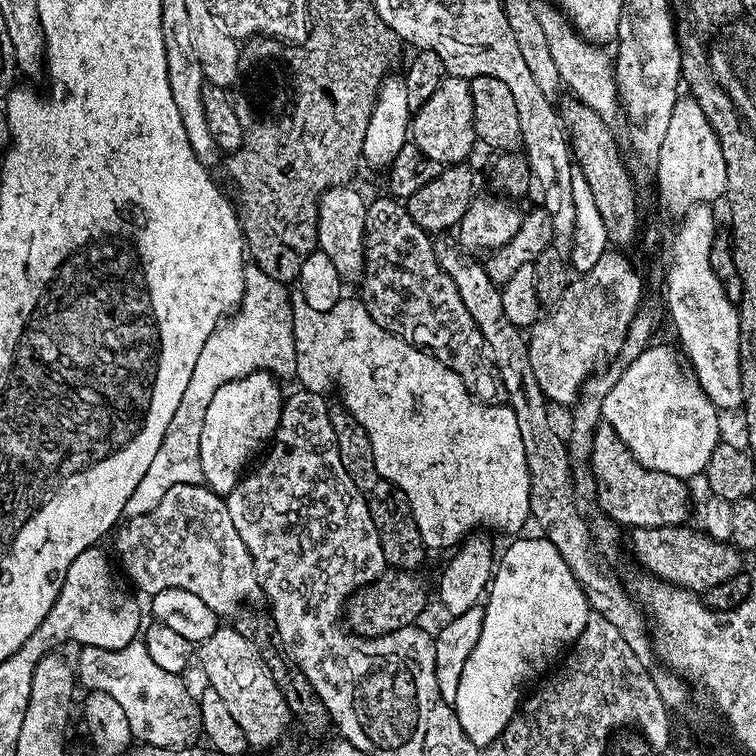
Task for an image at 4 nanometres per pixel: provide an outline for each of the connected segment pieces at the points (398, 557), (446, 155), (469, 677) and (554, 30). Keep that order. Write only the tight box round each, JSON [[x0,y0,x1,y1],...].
[[328,403,426,570],[410,74,477,166],[454,538,590,750],[537,6,618,117]]

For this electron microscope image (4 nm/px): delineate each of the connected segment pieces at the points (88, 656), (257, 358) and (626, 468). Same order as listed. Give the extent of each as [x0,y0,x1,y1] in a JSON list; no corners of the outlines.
[[78,642,200,748],[125,262,296,517],[590,422,688,529]]

